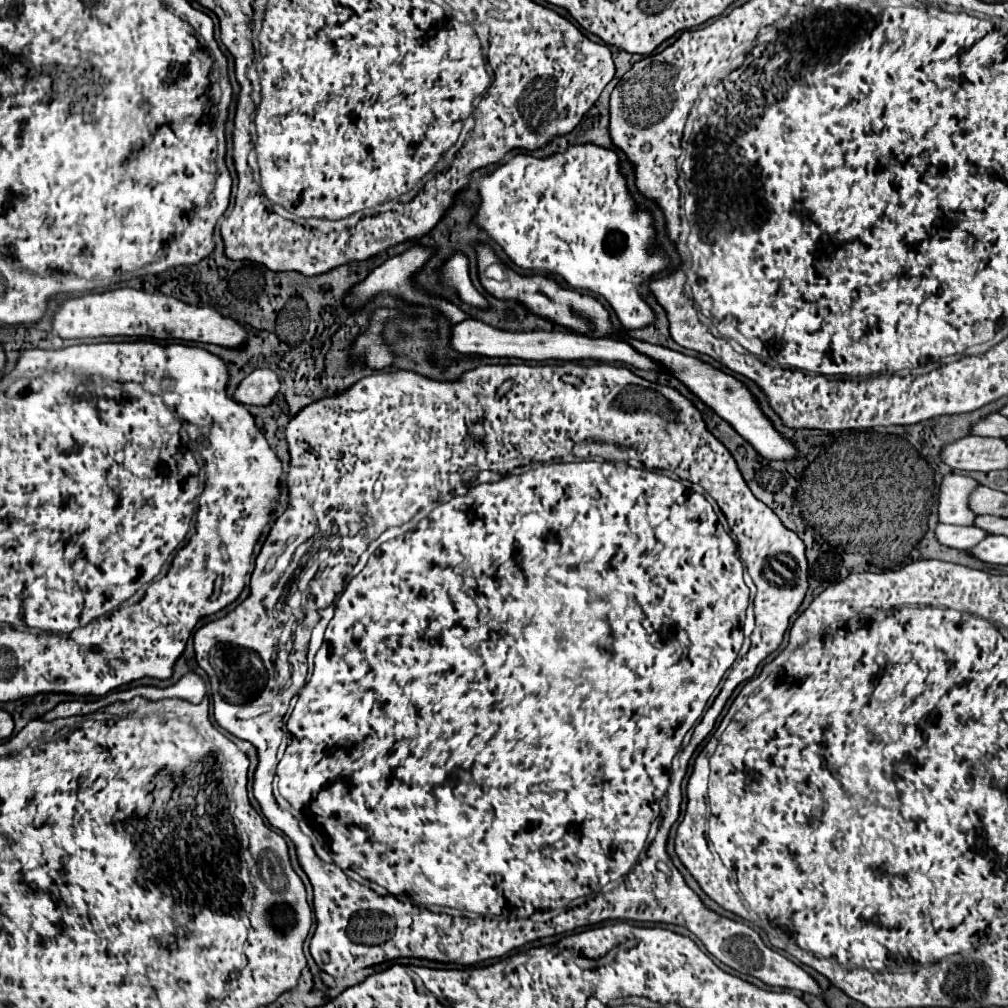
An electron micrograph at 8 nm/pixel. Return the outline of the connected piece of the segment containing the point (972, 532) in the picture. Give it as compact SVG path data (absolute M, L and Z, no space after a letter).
M937 525L935 527L935 539L937 543L951 547L951 549L971 549L971 545L977 545L987 533L981 529L975 529L973 525L959 527L959 525Z

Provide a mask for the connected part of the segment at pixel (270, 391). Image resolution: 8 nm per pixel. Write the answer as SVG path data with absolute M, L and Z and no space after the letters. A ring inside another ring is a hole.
M255 369L241 381L235 391L235 399L243 405L269 405L279 393L279 377L271 369Z

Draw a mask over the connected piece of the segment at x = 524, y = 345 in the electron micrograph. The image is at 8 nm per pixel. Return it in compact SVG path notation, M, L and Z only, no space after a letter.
M467 319L463 323L457 323L453 327L453 339L451 347L459 353L477 353L487 357L515 357L523 361L547 361L547 359L561 359L561 361L623 361L627 365L633 365L637 369L651 369L659 371L655 361L649 357L643 357L637 353L629 343L617 341L617 339L589 339L575 333L563 333L563 331L503 331L497 327L491 327L477 319Z

